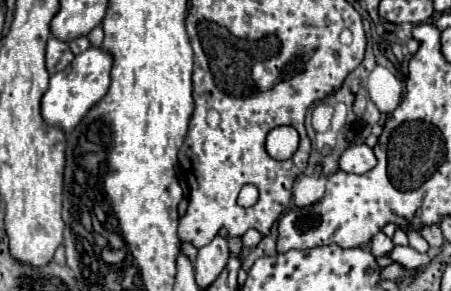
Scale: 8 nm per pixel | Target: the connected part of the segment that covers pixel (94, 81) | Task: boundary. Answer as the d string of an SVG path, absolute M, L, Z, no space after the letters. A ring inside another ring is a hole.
M90 46L86 52L80 52L66 70L54 74L50 78L50 86L48 86L46 94L42 96L42 116L44 116L44 120L48 124L60 126L66 132L74 130L76 124L80 122L80 118L84 118L84 114L96 102L100 102L100 98L104 98L104 94L108 92L112 62L114 62L114 56L110 52L106 52L104 48Z

